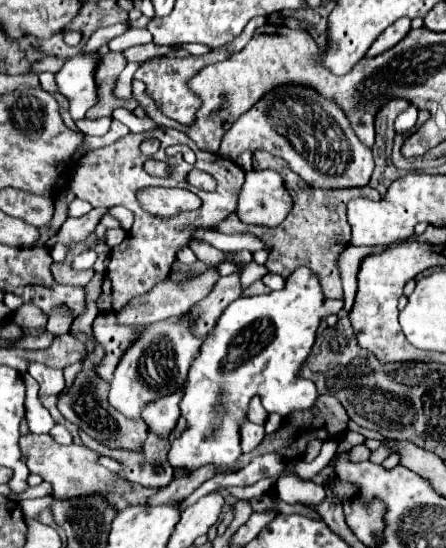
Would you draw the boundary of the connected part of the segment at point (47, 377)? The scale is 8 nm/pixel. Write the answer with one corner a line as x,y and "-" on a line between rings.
29,364
27,372
39,382
39,396
57,396
65,386
63,370
47,368
43,364

